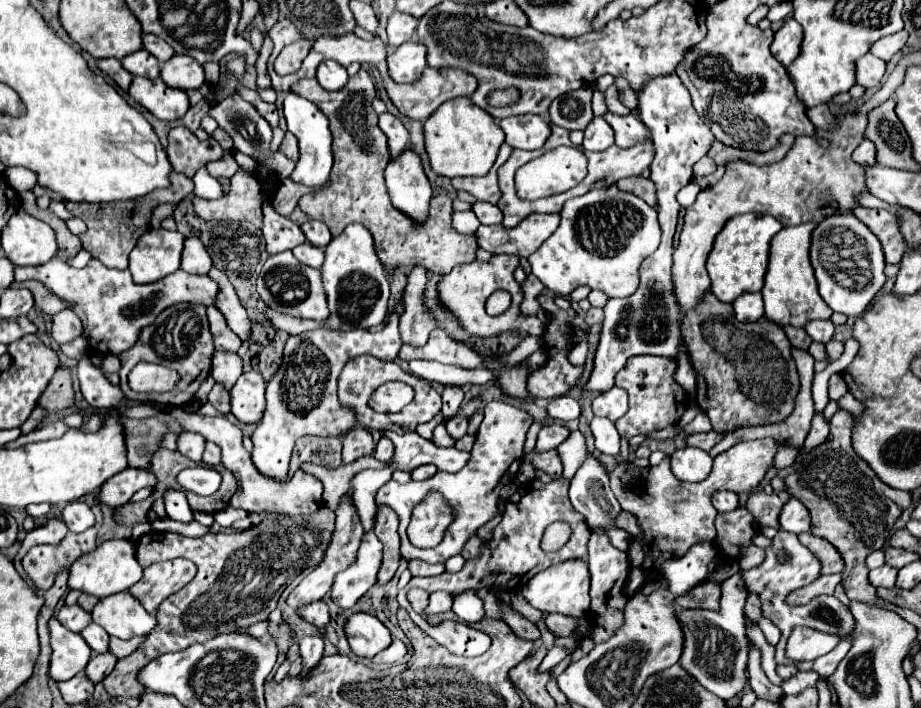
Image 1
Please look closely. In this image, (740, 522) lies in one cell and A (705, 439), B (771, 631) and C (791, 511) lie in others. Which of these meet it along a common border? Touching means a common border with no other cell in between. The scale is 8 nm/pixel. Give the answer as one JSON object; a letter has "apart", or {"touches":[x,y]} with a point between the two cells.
{"A":"apart","B":"apart","C":"apart"}

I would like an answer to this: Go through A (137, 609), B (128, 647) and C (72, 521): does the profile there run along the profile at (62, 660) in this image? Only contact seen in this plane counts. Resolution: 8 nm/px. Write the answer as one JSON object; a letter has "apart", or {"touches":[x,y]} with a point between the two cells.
{"A":"apart","B":"apart","C":"apart"}

